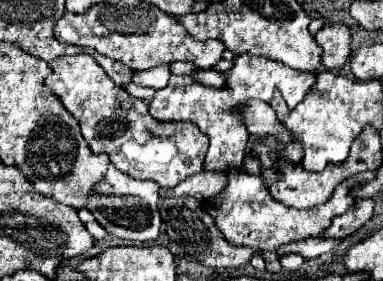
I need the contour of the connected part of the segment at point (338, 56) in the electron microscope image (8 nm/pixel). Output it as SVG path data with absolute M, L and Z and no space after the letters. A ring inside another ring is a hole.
M342 23L324 25L314 39L322 47L322 65L330 71L340 71L350 55L350 29Z

